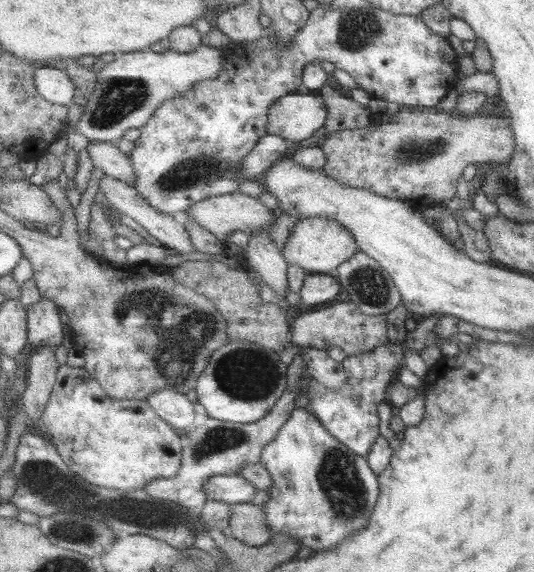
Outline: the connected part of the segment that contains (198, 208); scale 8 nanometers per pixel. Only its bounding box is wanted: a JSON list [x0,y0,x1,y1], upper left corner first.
[181,191,276,241]

